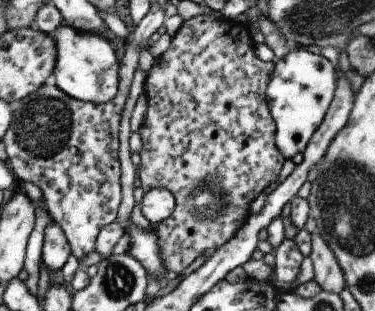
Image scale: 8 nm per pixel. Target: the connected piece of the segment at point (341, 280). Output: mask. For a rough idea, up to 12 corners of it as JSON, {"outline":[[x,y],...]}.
{"outline":[[318,232],[311,234],[315,277],[339,295],[345,278],[336,255]]}

